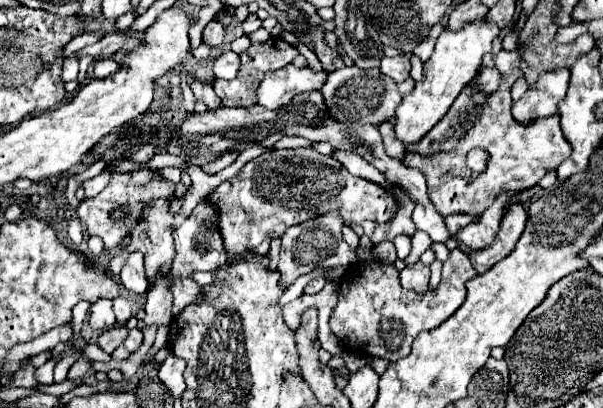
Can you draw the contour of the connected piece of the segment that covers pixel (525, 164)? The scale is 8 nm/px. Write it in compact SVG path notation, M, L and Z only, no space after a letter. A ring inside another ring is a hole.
M500 51L494 57L494 69L498 69L502 75L500 87L488 97L486 105L476 113L474 125L466 131L466 135L458 141L458 145L452 151L440 151L432 155L420 155L408 151L403 160L406 165L418 167L424 173L430 201L434 203L436 211L442 217L452 213L480 215L484 209L492 205L492 201L500 193L518 189L522 191L538 185L538 181L546 175L548 169L556 169L570 155L570 143L562 133L558 113L530 123L514 121L510 113L512 103L510 87L518 77L522 77L522 71L518 69L518 53ZM474 147L486 149L490 153L488 167L478 177L472 177L472 171L464 163L466 153Z

